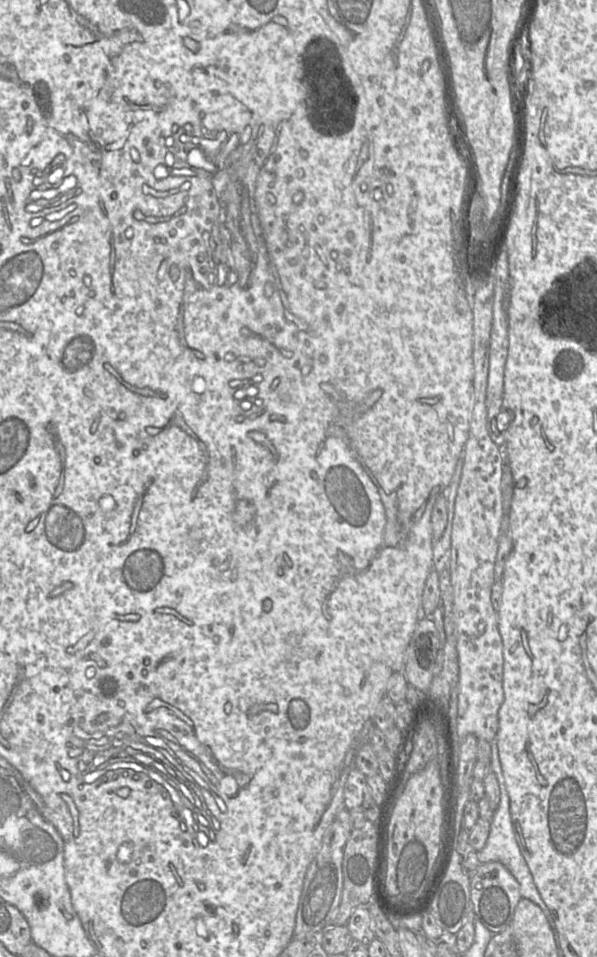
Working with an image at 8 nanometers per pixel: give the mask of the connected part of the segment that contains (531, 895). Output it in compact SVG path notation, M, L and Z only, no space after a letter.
M494 738L489 743L491 745L490 766L491 766L491 770L495 773L497 781L498 781L498 785L500 788L500 801L499 801L497 809L494 811L494 814L491 820L490 832L488 835L486 844L480 851L477 852L477 858L480 863L496 861L496 862L500 862L501 864L503 864L519 883L521 897L529 899L532 902L536 903L542 909L543 913L546 915L552 928L556 928L552 914L547 904L542 899L534 883L532 874L527 866L527 863L524 857L521 854L521 851L520 851L520 848L516 839L516 835L514 832L514 827L513 827L511 815L510 815L509 796L505 787L505 781L504 781L504 777L502 774L502 768L501 768L499 756L498 756L497 742Z

